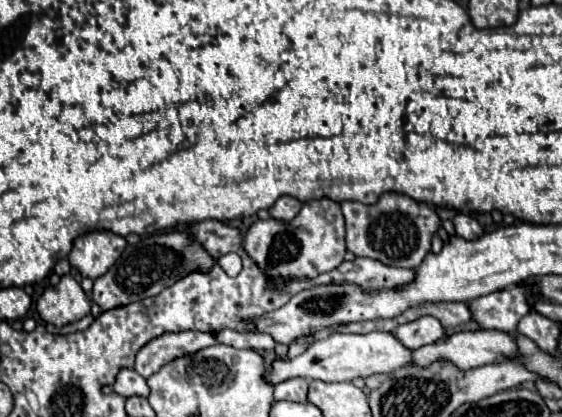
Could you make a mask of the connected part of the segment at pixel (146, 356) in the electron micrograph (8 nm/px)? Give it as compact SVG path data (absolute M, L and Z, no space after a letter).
M187 330L187 332L161 334L161 336L149 340L139 350L139 374L143 378L149 378L169 360L193 354L193 352L203 350L213 344L217 344L217 340L215 340L215 334L211 334L211 332Z

